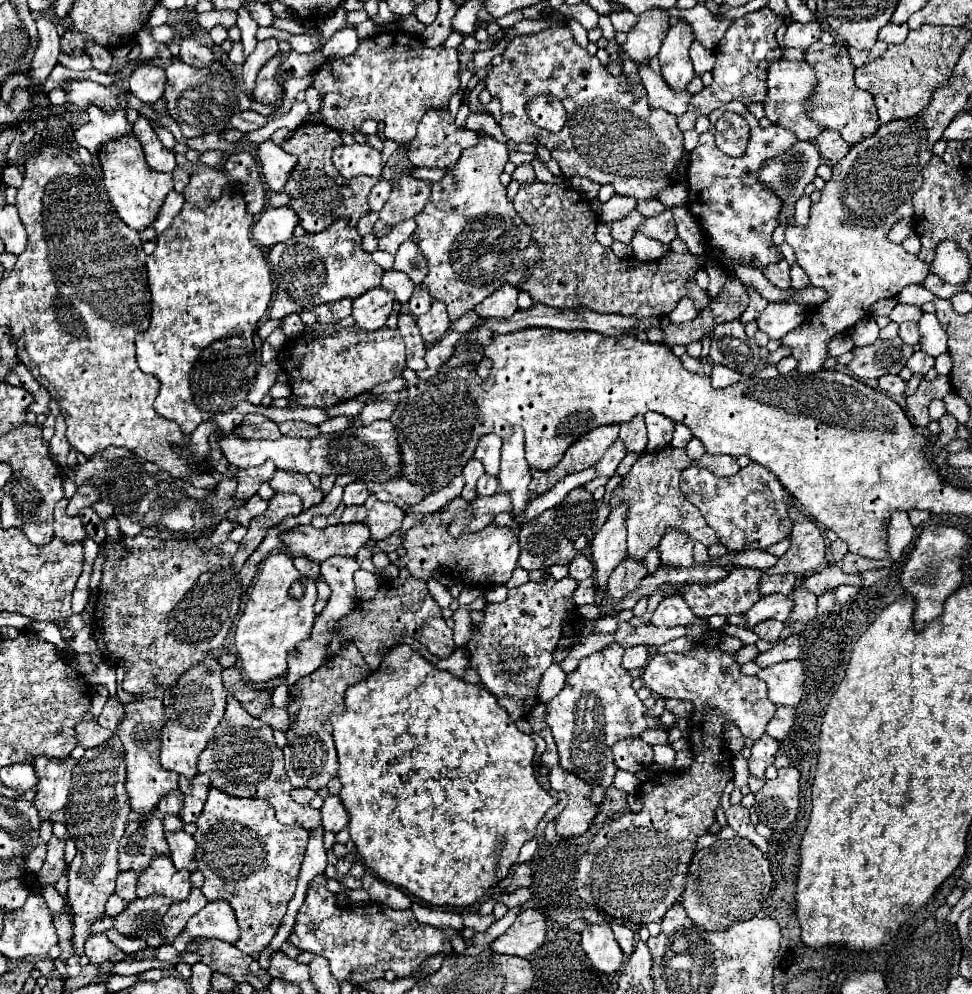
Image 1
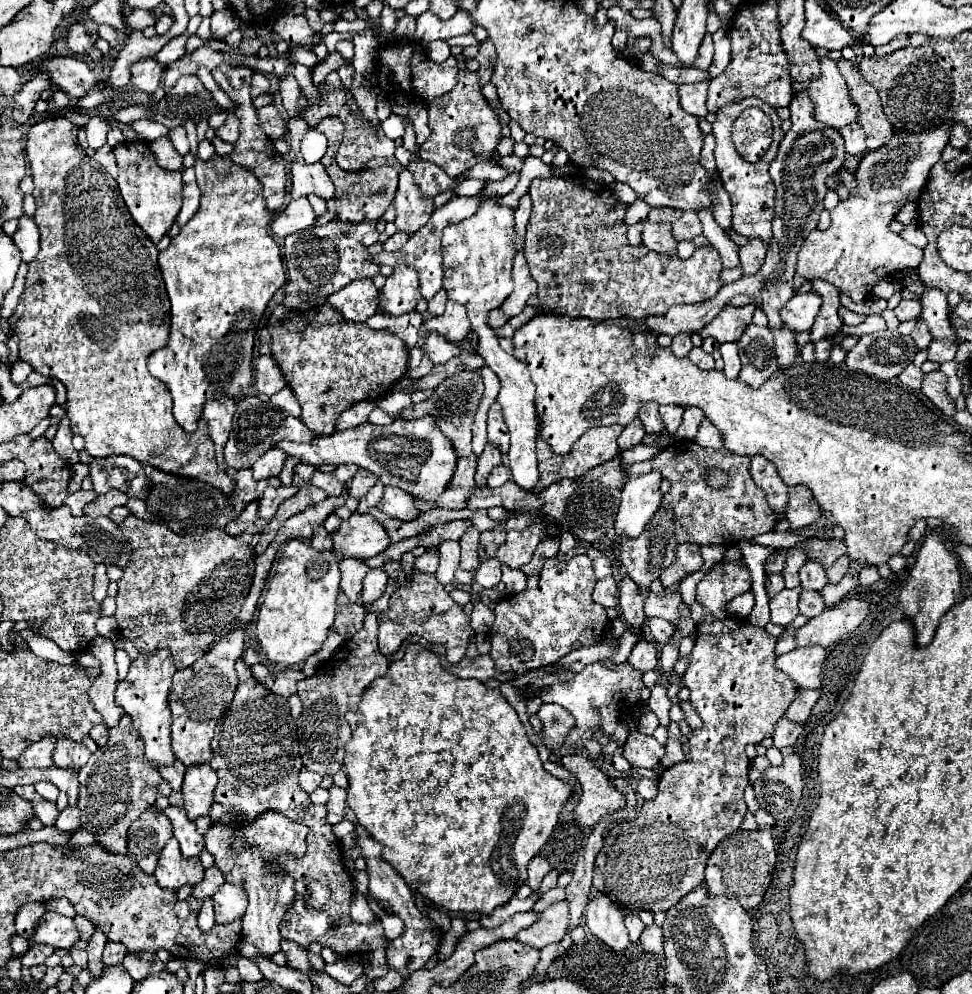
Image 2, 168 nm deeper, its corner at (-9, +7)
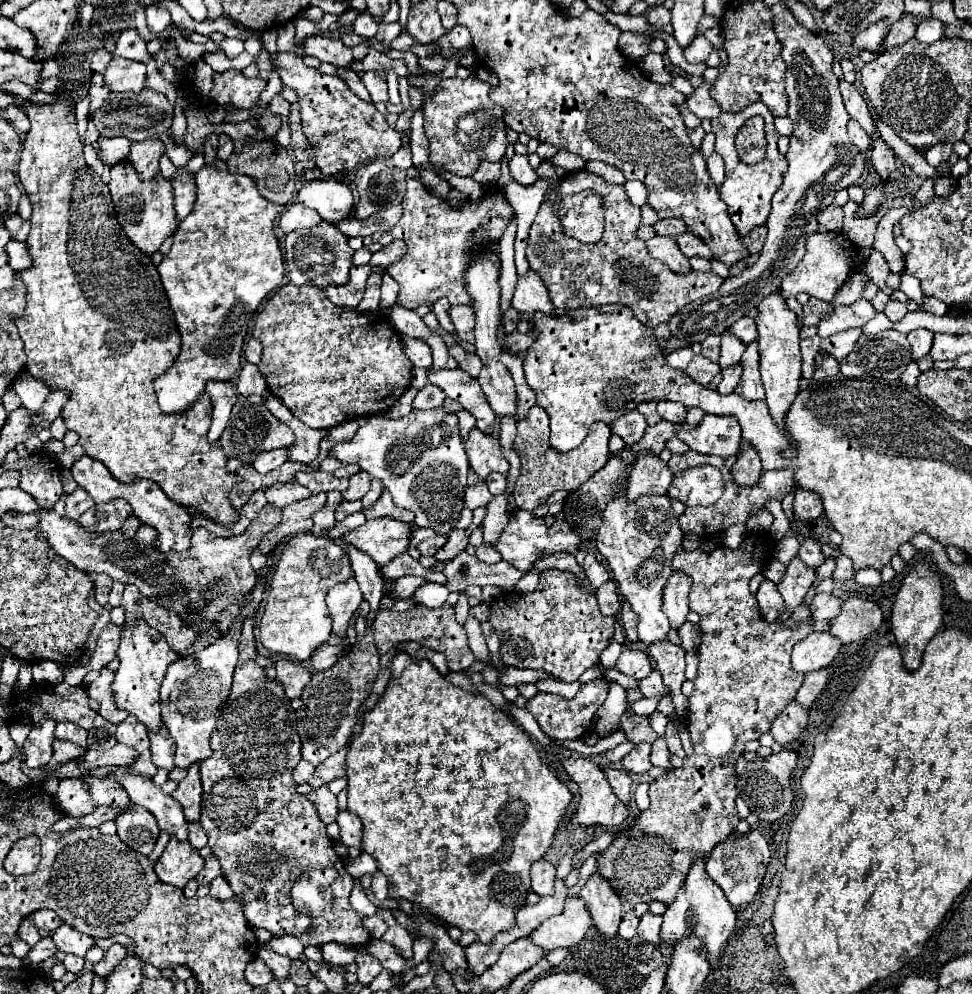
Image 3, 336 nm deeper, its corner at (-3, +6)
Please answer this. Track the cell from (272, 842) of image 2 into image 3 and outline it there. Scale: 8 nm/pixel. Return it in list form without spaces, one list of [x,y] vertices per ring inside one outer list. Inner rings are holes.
[[[259,944],[259,948],[257,948],[257,956],[265,960],[265,964],[271,968],[275,978],[287,978],[289,966],[291,966],[291,960],[287,956],[279,956],[279,954],[271,952],[271,948],[265,948],[263,944]]]

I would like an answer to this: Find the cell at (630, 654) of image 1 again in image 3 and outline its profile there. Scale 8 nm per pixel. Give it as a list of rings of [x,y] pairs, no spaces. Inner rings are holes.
[[[625,648],[617,660],[617,666],[615,666],[619,672],[627,674],[627,676],[633,676],[637,680],[643,680],[651,674],[653,666],[651,666],[651,658],[647,652],[641,652],[641,650],[629,650]]]

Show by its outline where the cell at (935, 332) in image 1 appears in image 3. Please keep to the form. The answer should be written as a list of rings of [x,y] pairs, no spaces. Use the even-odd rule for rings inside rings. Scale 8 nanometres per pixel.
[[[901,274],[901,290],[919,306],[919,310],[925,310],[925,294],[921,290],[921,284],[911,274]]]

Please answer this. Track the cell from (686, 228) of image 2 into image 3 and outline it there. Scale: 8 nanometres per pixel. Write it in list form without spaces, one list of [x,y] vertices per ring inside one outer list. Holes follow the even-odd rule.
[[[687,230],[677,236],[677,246],[687,258],[691,258],[691,256],[703,256],[707,260],[713,258],[707,244],[703,244],[703,240],[695,240],[695,236],[691,236],[691,232],[687,232]]]

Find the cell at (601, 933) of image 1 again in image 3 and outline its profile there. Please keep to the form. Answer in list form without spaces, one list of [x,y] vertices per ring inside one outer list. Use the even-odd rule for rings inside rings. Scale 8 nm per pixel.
[[[595,872],[579,896],[585,900],[595,930],[607,938],[617,936],[617,926],[621,922],[621,900],[615,896],[615,890]]]

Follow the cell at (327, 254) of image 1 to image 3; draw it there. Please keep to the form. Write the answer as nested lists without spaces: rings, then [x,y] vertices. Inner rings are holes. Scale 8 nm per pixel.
[[[321,222],[309,230],[295,230],[285,236],[285,264],[289,280],[297,286],[313,284],[317,288],[339,286],[349,282],[349,268],[353,250],[347,244],[347,236],[343,236],[335,226]]]

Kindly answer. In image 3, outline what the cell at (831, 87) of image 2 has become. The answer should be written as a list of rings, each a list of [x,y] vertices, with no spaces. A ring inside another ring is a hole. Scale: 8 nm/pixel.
[[[839,78],[839,86],[841,86],[841,96],[843,96],[843,102],[845,102],[845,108],[847,108],[849,116],[853,120],[857,120],[861,124],[861,128],[867,130],[869,136],[873,136],[877,132],[877,128],[875,128],[875,122],[873,122],[871,112],[867,108],[867,102],[859,94],[859,90],[853,84],[845,82],[843,78]]]

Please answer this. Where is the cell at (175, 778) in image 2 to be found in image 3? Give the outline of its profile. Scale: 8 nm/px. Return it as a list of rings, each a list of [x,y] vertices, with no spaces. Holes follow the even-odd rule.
[[[163,726],[161,732],[149,732],[151,740],[151,760],[157,768],[173,770],[175,768],[175,742],[171,740],[167,728]]]

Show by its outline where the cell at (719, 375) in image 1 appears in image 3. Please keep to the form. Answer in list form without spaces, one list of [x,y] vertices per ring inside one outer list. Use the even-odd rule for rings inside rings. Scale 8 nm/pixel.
[[[723,336],[723,342],[721,342],[721,354],[719,354],[719,366],[721,368],[727,368],[727,366],[735,366],[739,364],[739,358],[741,354],[745,352],[745,346],[743,342],[739,342],[735,336]]]

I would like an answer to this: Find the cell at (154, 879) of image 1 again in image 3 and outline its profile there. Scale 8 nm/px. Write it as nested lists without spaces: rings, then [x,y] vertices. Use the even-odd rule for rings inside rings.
[[[171,838],[161,858],[155,862],[155,874],[163,884],[183,888],[203,868],[203,858],[189,842]]]

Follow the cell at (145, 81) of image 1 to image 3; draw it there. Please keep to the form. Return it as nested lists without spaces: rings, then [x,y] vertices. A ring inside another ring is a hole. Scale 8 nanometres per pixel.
[[[113,58],[105,70],[105,82],[115,92],[141,92],[147,86],[145,64],[127,58]]]

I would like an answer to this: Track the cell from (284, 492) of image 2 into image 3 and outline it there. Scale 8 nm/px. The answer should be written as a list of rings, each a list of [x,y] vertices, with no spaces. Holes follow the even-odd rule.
[[[295,480],[285,482],[285,484],[279,482],[279,484],[275,484],[275,486],[271,486],[271,488],[265,490],[267,502],[269,502],[271,506],[275,506],[275,508],[283,508],[283,506],[293,504],[293,502],[299,502],[299,500],[303,500],[303,498],[307,498],[307,496],[311,496],[309,488],[301,486],[301,484],[295,482]]]

